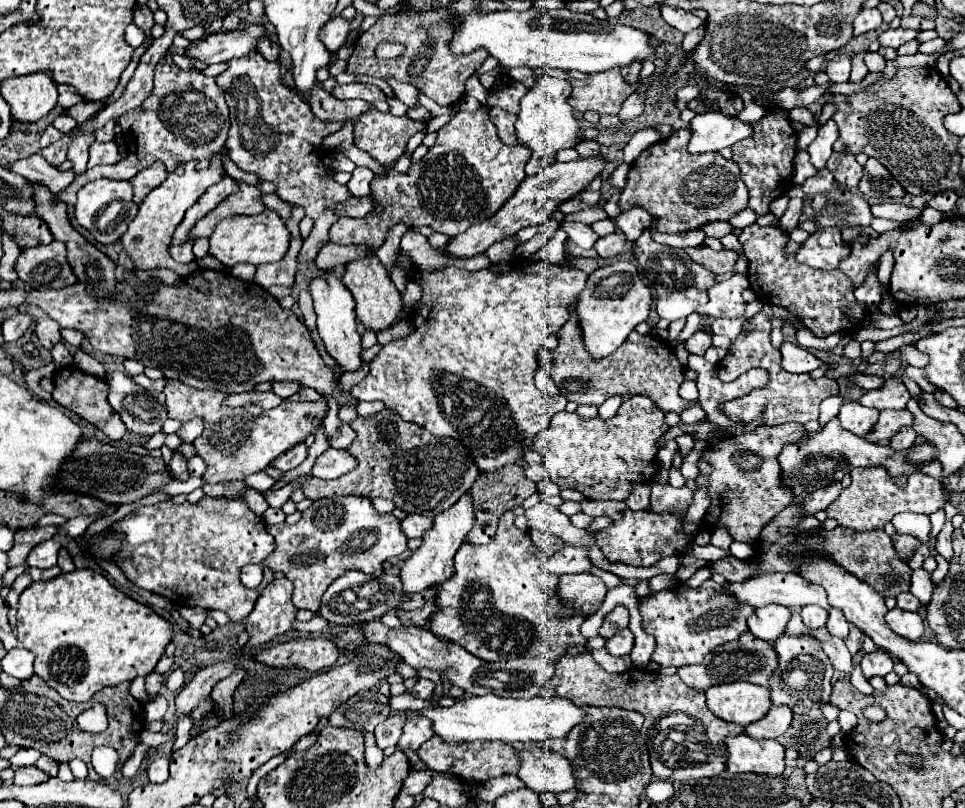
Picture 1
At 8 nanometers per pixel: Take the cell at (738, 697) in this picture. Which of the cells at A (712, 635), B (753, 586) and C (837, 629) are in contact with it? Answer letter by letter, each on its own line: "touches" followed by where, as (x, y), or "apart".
A: apart
B: apart
C: apart

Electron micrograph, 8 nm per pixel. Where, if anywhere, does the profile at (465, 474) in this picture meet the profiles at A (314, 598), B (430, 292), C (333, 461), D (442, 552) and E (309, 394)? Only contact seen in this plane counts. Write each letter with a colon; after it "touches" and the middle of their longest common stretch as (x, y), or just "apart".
A: touches (344, 495)
B: touches (437, 434)
C: touches (342, 474)
D: touches (450, 506)
E: apart

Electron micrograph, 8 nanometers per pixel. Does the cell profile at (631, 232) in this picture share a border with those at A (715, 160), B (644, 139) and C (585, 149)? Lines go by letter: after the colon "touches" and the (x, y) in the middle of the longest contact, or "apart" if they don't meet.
A: touches (641, 208)
B: apart
C: apart

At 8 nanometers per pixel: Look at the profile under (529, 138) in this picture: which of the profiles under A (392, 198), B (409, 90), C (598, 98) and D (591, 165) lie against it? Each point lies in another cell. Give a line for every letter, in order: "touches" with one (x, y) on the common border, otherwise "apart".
A: touches (529, 157)
B: apart
C: touches (569, 95)
D: touches (540, 170)

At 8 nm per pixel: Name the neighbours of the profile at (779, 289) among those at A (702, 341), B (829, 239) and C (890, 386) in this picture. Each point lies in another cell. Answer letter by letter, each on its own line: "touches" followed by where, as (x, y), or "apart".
A: apart
B: touches (812, 266)
C: apart

